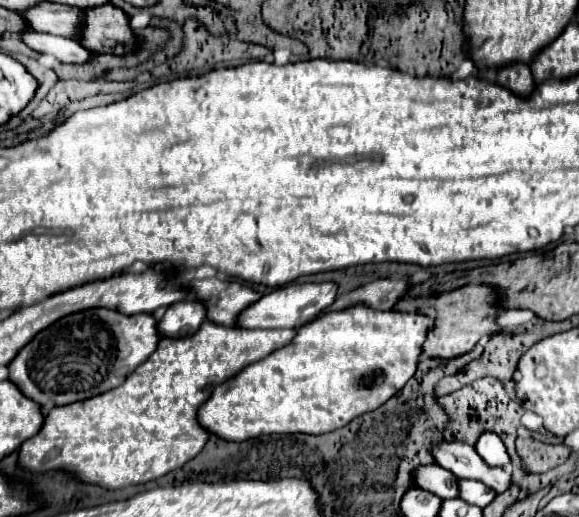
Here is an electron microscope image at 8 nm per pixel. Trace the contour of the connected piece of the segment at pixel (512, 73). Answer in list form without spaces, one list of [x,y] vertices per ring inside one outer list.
[[[514,63],[514,65],[498,69],[496,71],[496,83],[508,85],[508,89],[518,93],[518,97],[526,97],[528,93],[532,93],[532,89],[536,85],[528,65],[524,65],[524,63]]]

